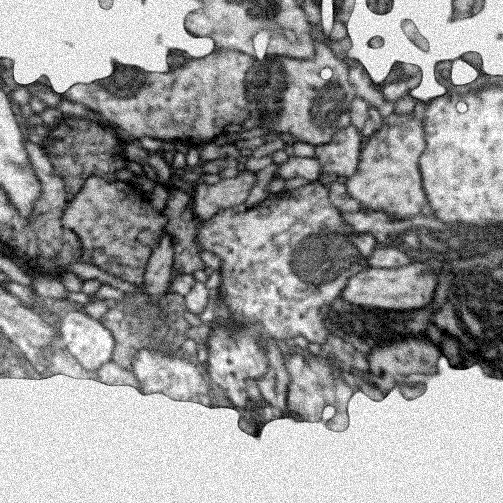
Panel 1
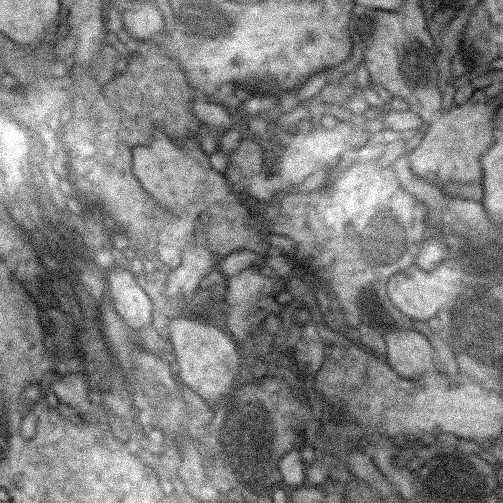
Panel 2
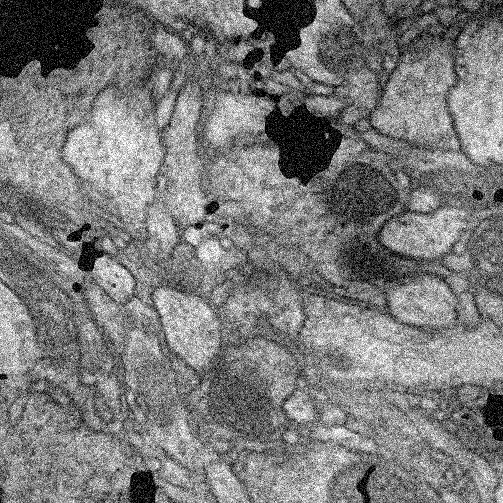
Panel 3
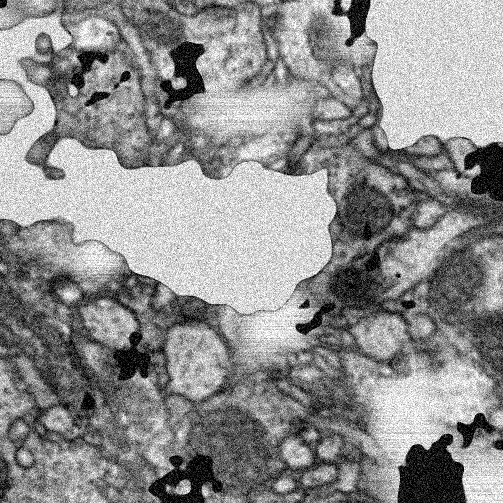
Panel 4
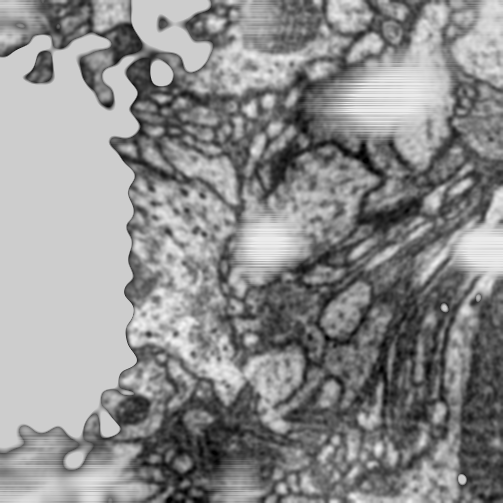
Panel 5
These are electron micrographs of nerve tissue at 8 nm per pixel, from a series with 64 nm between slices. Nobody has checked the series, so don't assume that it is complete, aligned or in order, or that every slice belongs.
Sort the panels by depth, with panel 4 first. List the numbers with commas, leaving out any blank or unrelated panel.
4, 2, 3, 1, 5

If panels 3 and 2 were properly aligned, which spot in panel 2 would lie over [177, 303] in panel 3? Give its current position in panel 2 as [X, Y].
[194, 337]

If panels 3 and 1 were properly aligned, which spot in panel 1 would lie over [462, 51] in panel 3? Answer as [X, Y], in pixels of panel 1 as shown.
[434, 119]

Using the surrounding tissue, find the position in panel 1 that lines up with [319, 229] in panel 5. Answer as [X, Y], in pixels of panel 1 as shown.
[109, 246]

